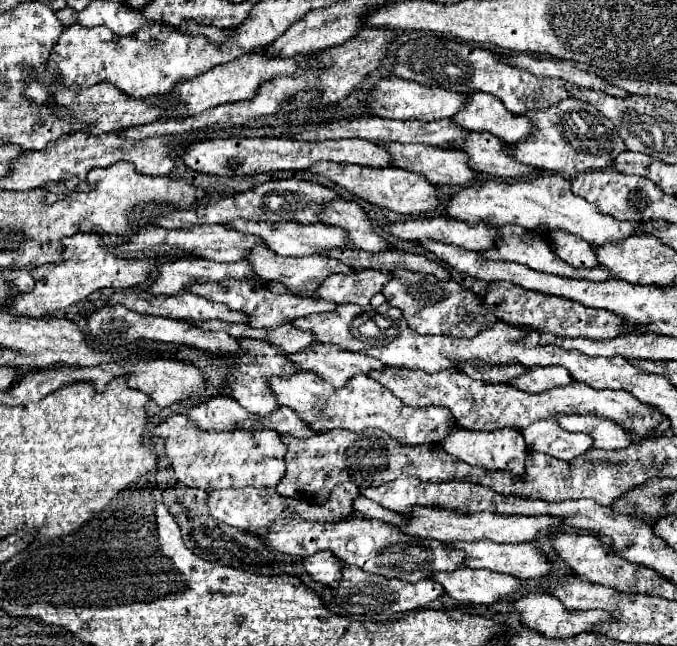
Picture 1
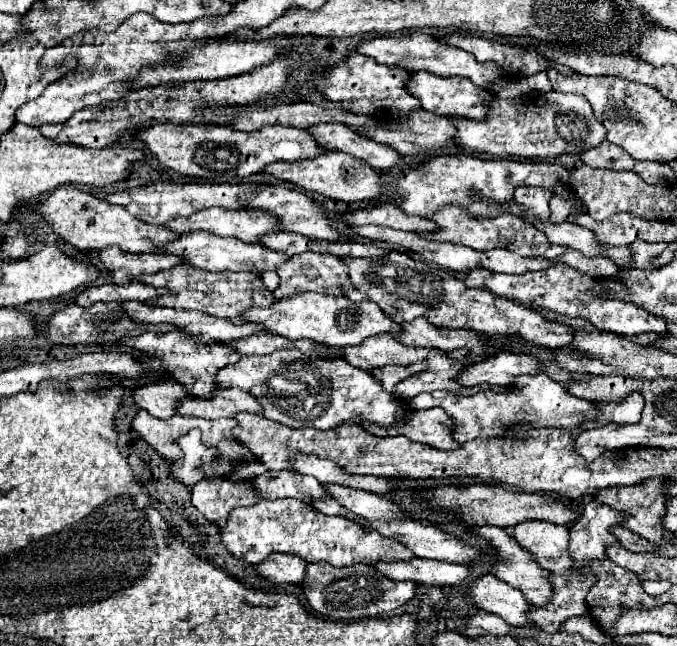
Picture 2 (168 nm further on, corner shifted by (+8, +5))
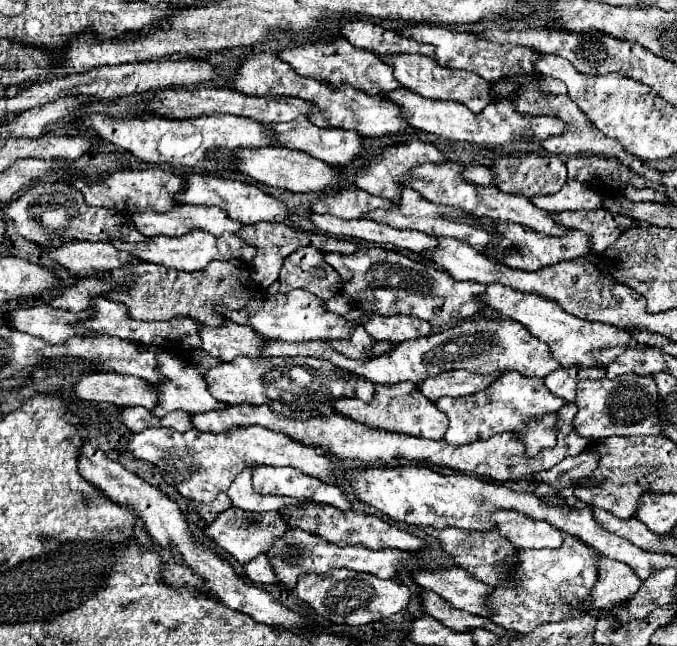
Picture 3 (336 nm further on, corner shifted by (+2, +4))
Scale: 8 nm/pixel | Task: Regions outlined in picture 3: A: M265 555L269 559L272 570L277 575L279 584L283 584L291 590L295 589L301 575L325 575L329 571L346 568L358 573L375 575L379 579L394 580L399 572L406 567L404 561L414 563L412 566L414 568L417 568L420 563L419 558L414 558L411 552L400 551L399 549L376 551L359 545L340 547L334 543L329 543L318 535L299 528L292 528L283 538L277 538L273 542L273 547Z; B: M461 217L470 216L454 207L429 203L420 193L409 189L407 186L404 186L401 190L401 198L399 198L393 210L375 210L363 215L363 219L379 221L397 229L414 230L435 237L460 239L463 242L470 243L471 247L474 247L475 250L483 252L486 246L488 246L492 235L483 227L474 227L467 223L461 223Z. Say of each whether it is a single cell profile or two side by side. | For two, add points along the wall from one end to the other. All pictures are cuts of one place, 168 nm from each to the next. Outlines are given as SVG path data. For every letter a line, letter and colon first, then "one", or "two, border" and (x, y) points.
A: one
B: one

